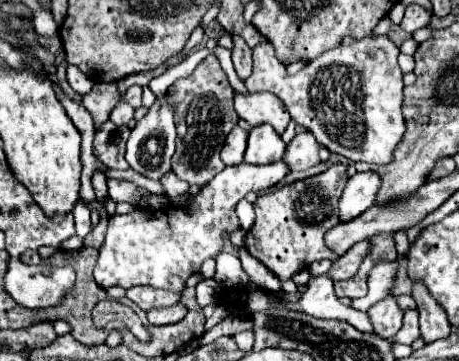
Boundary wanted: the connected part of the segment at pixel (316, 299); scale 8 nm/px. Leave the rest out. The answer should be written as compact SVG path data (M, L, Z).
M311 275L307 283L307 291L303 293L301 301L297 305L289 305L295 311L303 311L311 317L319 319L343 319L351 323L359 331L373 331L373 325L369 323L366 312L351 309L339 301L333 289L333 279L325 275Z

